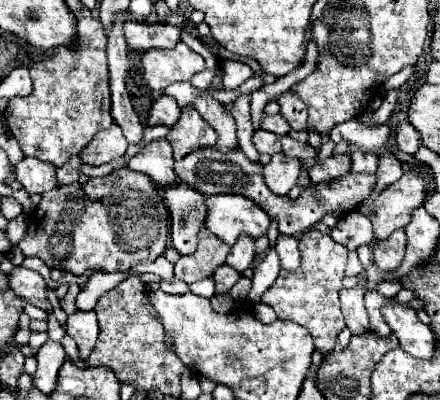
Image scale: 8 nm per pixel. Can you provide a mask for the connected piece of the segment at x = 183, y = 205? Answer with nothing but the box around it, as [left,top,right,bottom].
[165,183,203,253]

